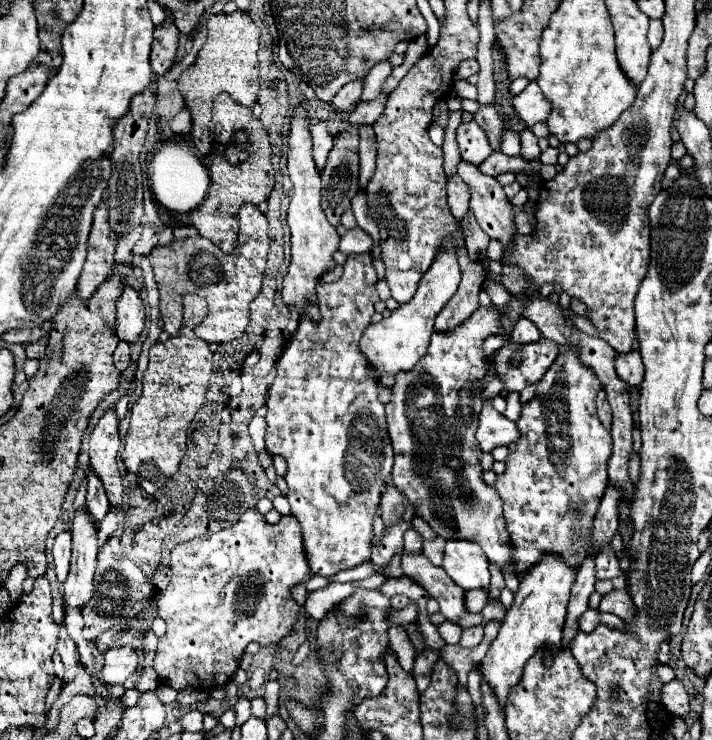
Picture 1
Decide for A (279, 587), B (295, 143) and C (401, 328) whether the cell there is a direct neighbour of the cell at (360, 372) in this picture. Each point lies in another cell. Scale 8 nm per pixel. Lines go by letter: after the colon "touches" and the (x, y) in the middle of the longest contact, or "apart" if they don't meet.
A: touches (303, 542)
B: touches (315, 306)
C: touches (366, 358)

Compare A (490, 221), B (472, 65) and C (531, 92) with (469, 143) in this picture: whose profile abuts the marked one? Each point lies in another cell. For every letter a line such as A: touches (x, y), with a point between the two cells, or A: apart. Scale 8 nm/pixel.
A: touches (469, 162)
B: apart
C: apart

